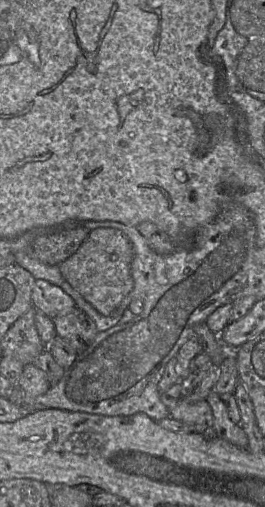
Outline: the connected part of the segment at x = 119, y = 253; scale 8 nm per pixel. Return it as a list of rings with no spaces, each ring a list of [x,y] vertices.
[[[96,228],[79,249],[59,264],[64,279],[101,315],[109,316],[132,291],[131,263],[134,257],[130,239],[115,228]]]

